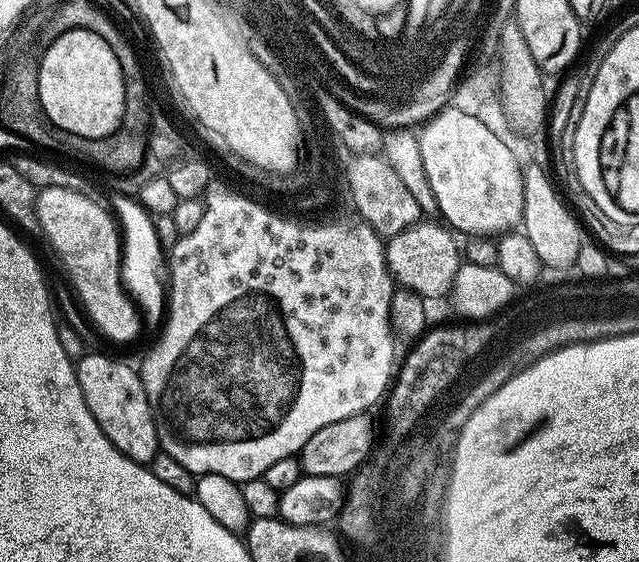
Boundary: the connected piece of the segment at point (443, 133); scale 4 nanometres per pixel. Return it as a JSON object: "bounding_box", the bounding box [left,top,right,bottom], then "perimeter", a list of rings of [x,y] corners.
{"bounding_box":[418,107,524,237],"perimeter":[[[452,107],[436,113],[418,132],[426,178],[430,178],[430,190],[436,195],[439,215],[444,215],[457,233],[465,232],[465,237],[499,237],[524,219],[522,164],[512,153],[513,145],[502,142],[491,123],[483,124],[478,117],[463,112],[463,107]]]}

